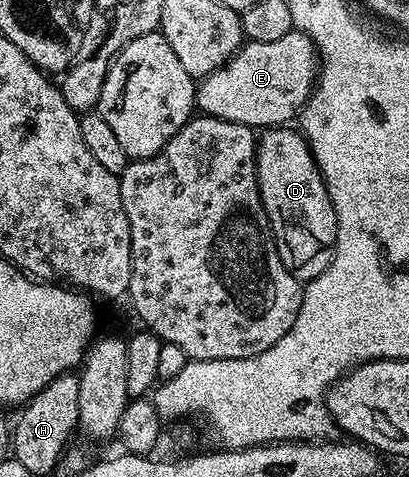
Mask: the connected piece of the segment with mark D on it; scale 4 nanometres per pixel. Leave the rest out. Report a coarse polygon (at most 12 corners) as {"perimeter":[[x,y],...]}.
{"perimeter":[[295,127],[267,129],[256,181],[295,280],[336,252],[336,215]]}

